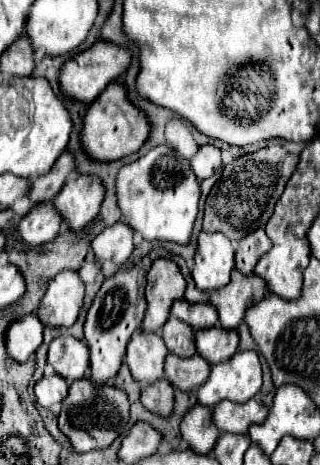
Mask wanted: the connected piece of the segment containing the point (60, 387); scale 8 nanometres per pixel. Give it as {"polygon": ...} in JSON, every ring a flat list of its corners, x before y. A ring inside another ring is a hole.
{"polygon":[[53,374,53,376,47,376,47,378,41,378,37,384,35,384,35,400,39,406,43,408,51,408,53,404,59,404,63,402,63,398,67,396,67,384,61,376]]}

